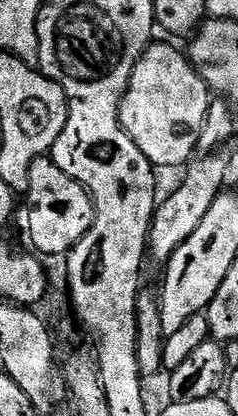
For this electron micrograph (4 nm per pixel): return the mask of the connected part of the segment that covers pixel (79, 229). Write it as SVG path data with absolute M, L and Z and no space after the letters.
M49 156L38 157L32 163L24 200L30 204L30 241L39 254L69 253L94 222L94 204L85 187L64 175Z

